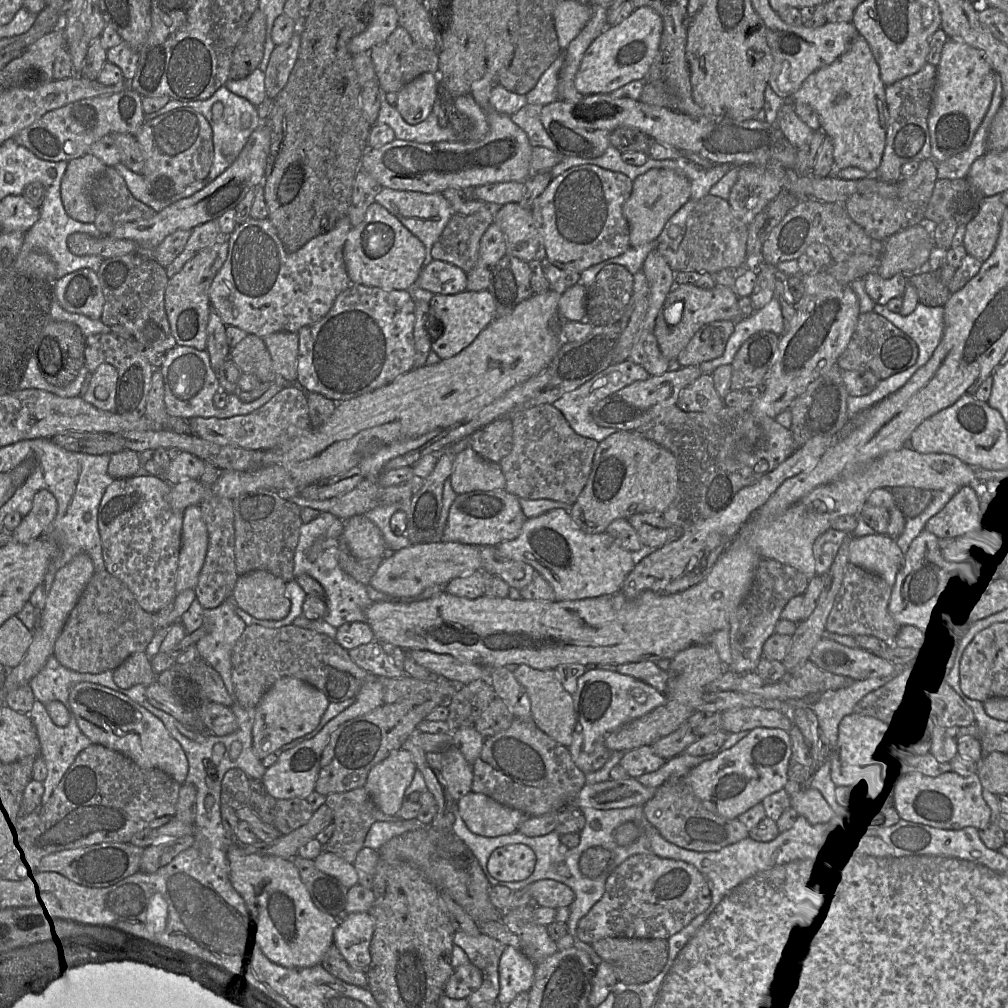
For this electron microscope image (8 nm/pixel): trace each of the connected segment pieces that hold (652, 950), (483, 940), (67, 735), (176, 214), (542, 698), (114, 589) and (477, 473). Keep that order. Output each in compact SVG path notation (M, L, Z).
M604 938L591 944L601 960L609 963L617 978L624 984L641 984L651 981L662 969L669 952L664 938Z
M456 931L454 944L463 949L469 962L482 973L483 982L479 989L467 997L469 1007L480 1003L495 1003L499 995L498 966L506 945L486 934L471 936Z
M35 700L32 709L29 711L39 741L41 745L40 755L43 757L47 767L47 777L45 780L45 789L42 796L42 805L48 803L49 798L62 780L64 774L75 761L77 755L92 744L91 740L85 736L78 727L75 716L72 713L67 726L59 727L55 725L48 714L47 707L42 702Z
M262 123L250 135L237 159L199 192L171 203L151 218L119 224L109 235L117 239L132 240L144 249L155 249L177 230L192 230L198 225L218 219L227 211L235 209L248 191L263 184L270 144L270 127Z
M522 664L518 666L513 674L529 697L532 722L554 741L568 748L572 743L573 729L576 722L573 695L563 688L554 670L537 670Z
M107 570L95 573L56 640L53 655L62 666L76 672L113 671L133 653L146 652L157 632L154 614L145 611L126 584Z
M471 446L456 456L450 480L457 495L476 490L506 488L506 480L499 463L483 459Z

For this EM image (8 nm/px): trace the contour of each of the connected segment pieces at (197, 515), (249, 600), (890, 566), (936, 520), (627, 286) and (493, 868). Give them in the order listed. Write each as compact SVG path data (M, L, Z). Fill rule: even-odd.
M200 504L189 506L183 514L181 546L176 577L176 592L194 589L205 562L208 531Z
M266 570L239 576L231 597L237 607L261 620L281 620L291 609L286 582Z
M885 534L851 537L849 562L882 577L893 587L896 576L905 562L896 539Z
M963 486L943 509L927 521L925 530L939 539L958 537L977 529L981 512L982 503L977 492L971 486Z
M606 265L587 288L586 320L593 327L619 323L631 299L633 281L624 266Z
M508 844L495 849L488 860L489 873L497 880L516 882L534 871L536 855L525 844Z

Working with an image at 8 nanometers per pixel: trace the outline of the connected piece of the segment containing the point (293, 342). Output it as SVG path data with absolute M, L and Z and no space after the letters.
M281 331L269 334L262 339L270 354L274 372L297 386L298 333Z

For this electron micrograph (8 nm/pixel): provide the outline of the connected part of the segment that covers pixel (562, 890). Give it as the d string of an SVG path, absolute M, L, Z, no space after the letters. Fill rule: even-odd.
M551 879L537 880L526 888L536 907L569 907L575 899L575 894L569 886Z

